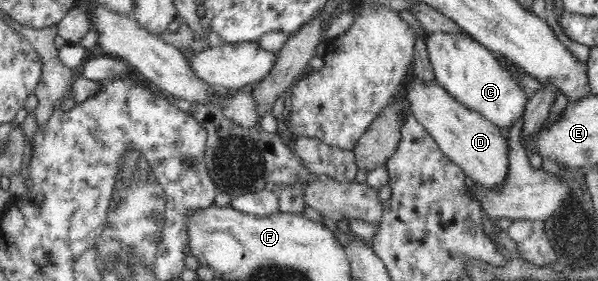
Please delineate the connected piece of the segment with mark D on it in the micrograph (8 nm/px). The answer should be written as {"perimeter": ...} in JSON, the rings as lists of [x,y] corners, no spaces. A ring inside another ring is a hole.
{"perimeter":[[[415,79],[406,83],[402,92],[416,120],[429,131],[441,152],[464,170],[469,181],[486,190],[495,190],[505,182],[509,172],[510,149],[501,135],[502,129],[454,100],[436,80],[425,83]]]}

